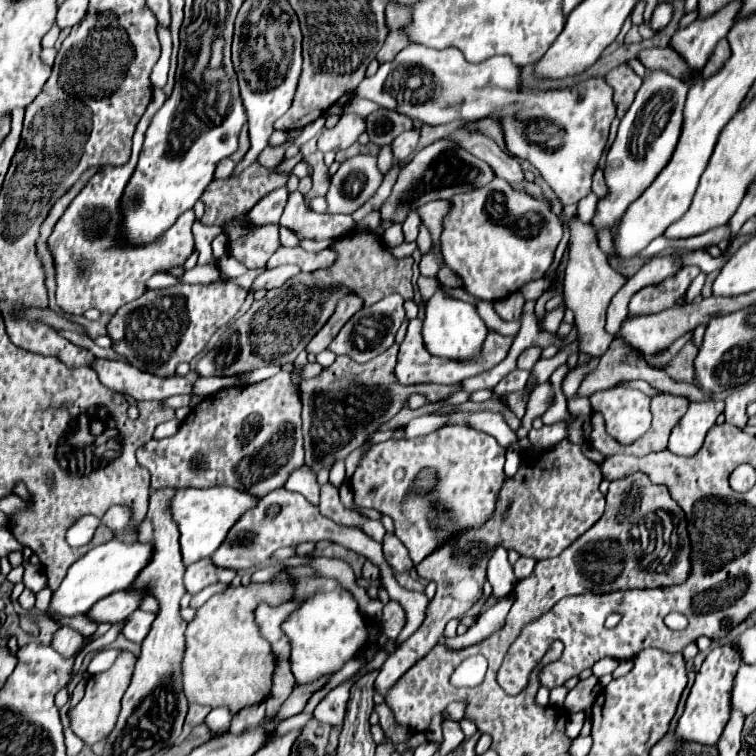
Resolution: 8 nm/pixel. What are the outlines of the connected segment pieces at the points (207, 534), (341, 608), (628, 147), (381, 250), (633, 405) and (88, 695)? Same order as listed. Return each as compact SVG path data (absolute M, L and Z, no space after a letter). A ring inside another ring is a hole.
M211 487L211 489L177 489L177 495L171 501L173 519L179 523L181 531L181 553L183 563L191 565L201 561L203 557L211 557L215 549L219 549L221 541L227 537L231 525L247 513L247 509L255 509L259 497L251 497L239 489L231 487Z
M299 579L295 599L309 597L285 623L283 631L291 639L291 671L297 683L313 681L321 675L337 673L367 641L367 621L359 613L355 597L335 579Z
M661 69L645 75L643 85L635 95L633 105L621 119L617 137L607 153L605 181L611 191L607 197L599 199L597 215L593 219L597 231L603 227L613 227L623 217L631 201L635 201L635 197L639 197L643 189L651 185L651 181L655 181L659 169L663 169L663 165L667 165L667 161L671 159L683 125L683 105L687 89L687 83L671 77L667 71Z
M351 231L347 237L337 241L333 249L337 251L337 263L329 269L311 273L311 287L297 289L297 283L289 279L279 289L269 289L263 299L255 301L245 315L241 315L227 327L217 345L195 365L195 371L201 377L231 377L259 367L295 361L309 339L333 315L339 297L345 297L349 293L363 297L365 305L375 305L381 297L387 297L391 293L399 293L403 299L413 297L411 257L393 259L383 243L377 243L371 233L357 231Z
M613 387L589 397L591 409L605 419L605 431L619 443L633 443L651 425L651 399L637 389Z
M121 651L119 657L115 659L115 663L111 665L111 669L89 677L87 687L85 687L85 697L77 703L75 709L69 711L71 727L73 727L75 735L83 739L85 745L93 745L93 743L105 739L111 733L111 729L115 727L119 709L121 709L121 697L131 681L133 667L135 667L135 655L129 651Z

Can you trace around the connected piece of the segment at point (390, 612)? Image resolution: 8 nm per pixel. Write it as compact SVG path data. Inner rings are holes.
M389 601L385 607L383 607L383 617L381 617L381 623L383 623L383 629L385 629L385 635L389 639L395 639L403 625L405 625L405 611L403 607L397 603L397 601Z

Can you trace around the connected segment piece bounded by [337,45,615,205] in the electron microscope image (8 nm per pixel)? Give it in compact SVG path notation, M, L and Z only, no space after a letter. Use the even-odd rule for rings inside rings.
M409 45L399 51L393 61L383 63L373 77L363 79L354 90L354 95L346 92L337 103L343 105L345 113L345 105L353 97L369 99L383 109L399 111L431 127L447 125L457 119L465 121L467 125L489 117L499 119L507 151L523 161L529 161L563 205L579 203L581 197L591 191L593 173L607 143L611 121L615 119L613 89L605 83L605 79L597 77L555 91L521 91L519 75L521 67L515 65L507 55L489 57L481 63L469 63L455 47L429 49L423 45ZM405 67L419 67L421 73L409 73ZM419 87L429 89L429 93L423 97L425 101L417 101ZM531 129L559 129L561 147L549 151L533 145Z

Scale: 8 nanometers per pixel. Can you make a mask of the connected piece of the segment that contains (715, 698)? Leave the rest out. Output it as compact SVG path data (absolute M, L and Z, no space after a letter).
M727 643L723 647L709 651L701 669L697 671L695 683L693 683L691 693L687 697L685 711L679 719L679 725L677 725L677 737L679 739L697 741L703 745L715 745L719 741L719 737L721 737L721 733L729 721L733 679L735 679L735 673L737 673L741 663L743 663L743 659L741 659L741 653L739 653L735 643Z

